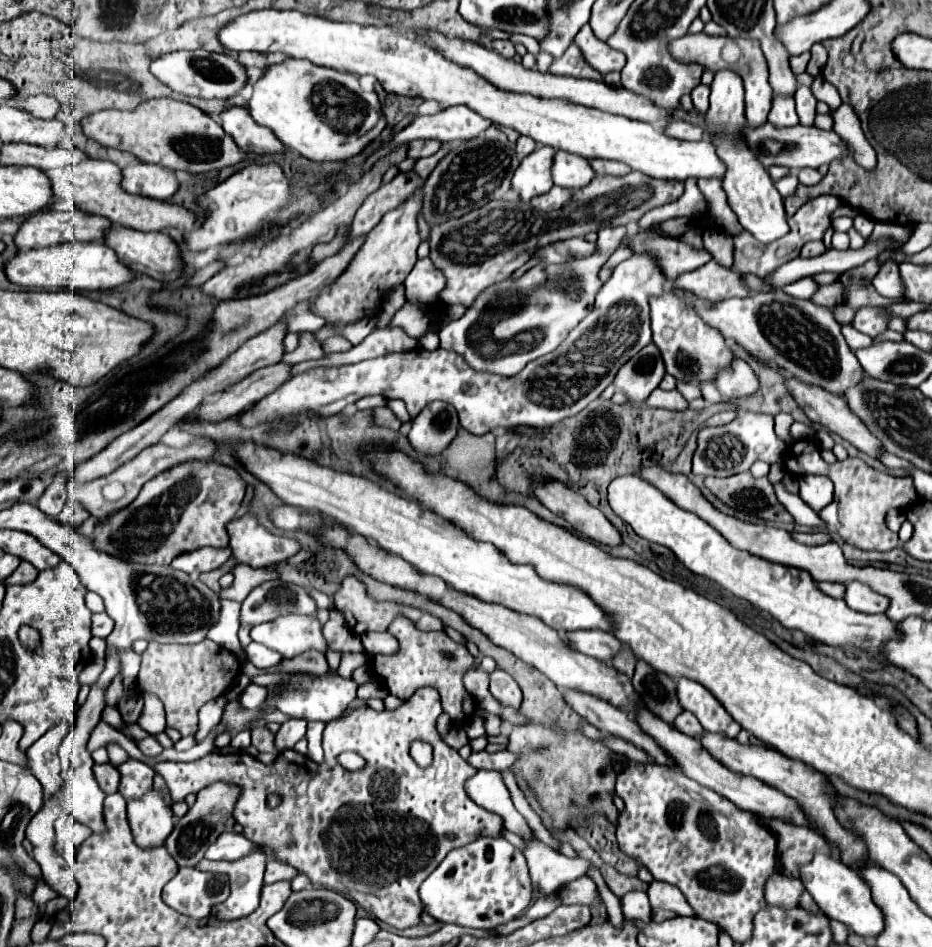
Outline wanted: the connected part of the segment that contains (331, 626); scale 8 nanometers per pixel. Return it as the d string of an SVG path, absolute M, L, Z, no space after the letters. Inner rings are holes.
M330 610L330 620L328 624L324 624L324 638L330 646L330 650L334 652L362 652L366 654L362 640L358 634L352 634L352 630L348 630L348 624L344 622L342 614L338 610Z

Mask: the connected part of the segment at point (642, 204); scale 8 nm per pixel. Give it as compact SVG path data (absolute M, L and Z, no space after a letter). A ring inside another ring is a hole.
M630 172L626 176L596 176L594 182L590 182L586 188L576 190L572 198L568 200L566 208L554 212L540 212L532 210L528 202L508 202L508 200L494 200L484 204L480 210L468 212L464 218L450 218L438 226L432 226L430 230L430 258L436 262L436 268L440 268L446 274L446 288L440 294L440 304L462 304L470 306L484 290L484 286L490 286L492 282L500 282L500 278L508 278L514 270L522 268L532 254L538 248L544 248L552 242L560 242L574 236L584 236L588 232L598 232L604 226L626 226L628 222L638 222L648 210L664 206L672 200L678 200L684 194L684 182L680 180L654 180L640 172Z

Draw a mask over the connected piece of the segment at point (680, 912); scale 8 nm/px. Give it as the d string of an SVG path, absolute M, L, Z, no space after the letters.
M652 880L650 888L648 888L648 896L650 896L652 908L670 910L670 912L674 912L678 916L694 916L692 908L686 904L682 892L672 884Z

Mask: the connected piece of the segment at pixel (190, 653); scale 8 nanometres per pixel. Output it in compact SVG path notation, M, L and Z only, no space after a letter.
M212 640L200 644L158 644L150 642L142 654L142 668L136 678L138 694L156 694L166 708L166 726L176 728L182 736L198 732L198 710L218 696L226 694L240 674L238 658L218 648Z

